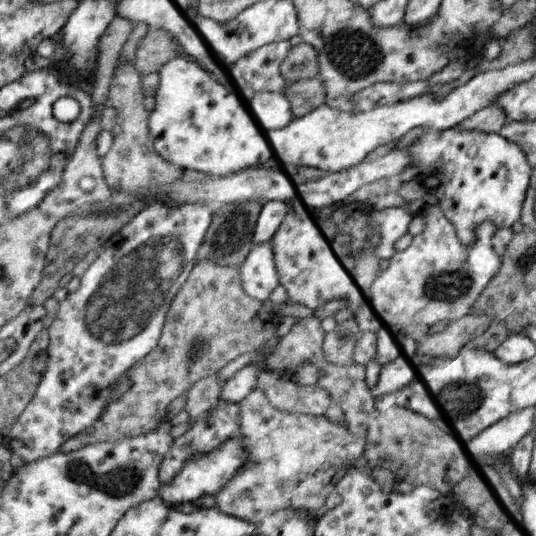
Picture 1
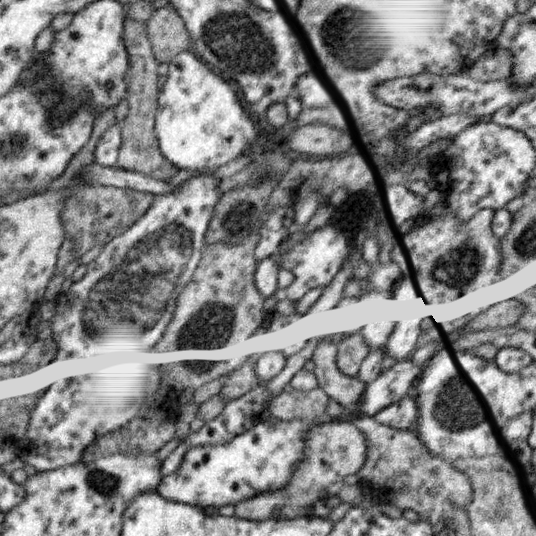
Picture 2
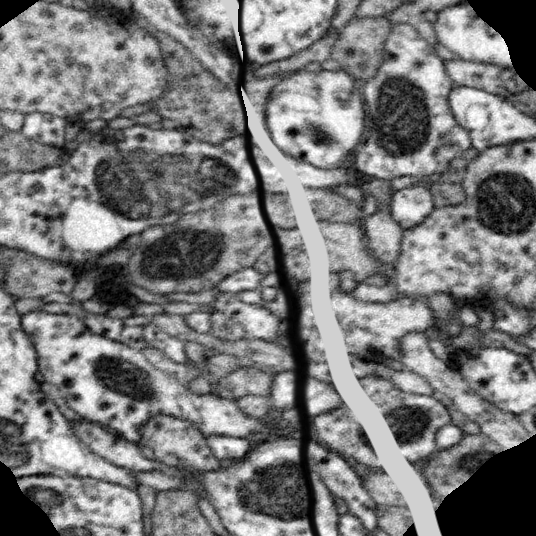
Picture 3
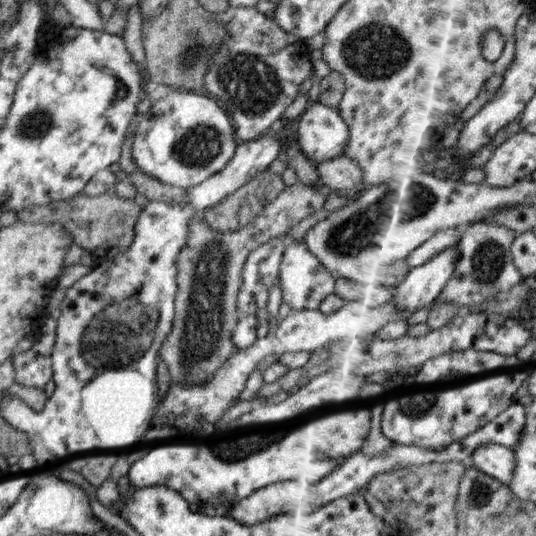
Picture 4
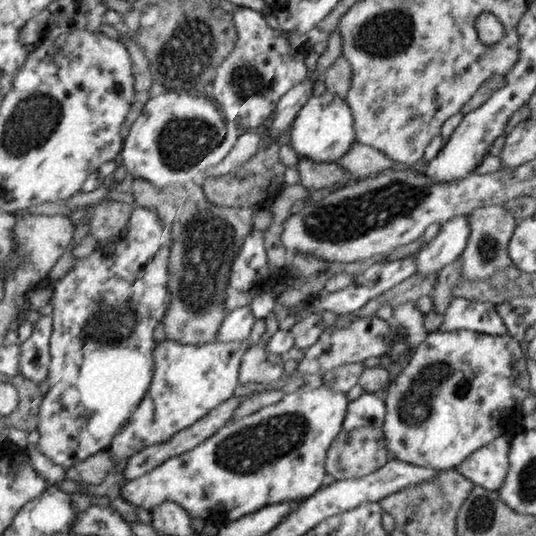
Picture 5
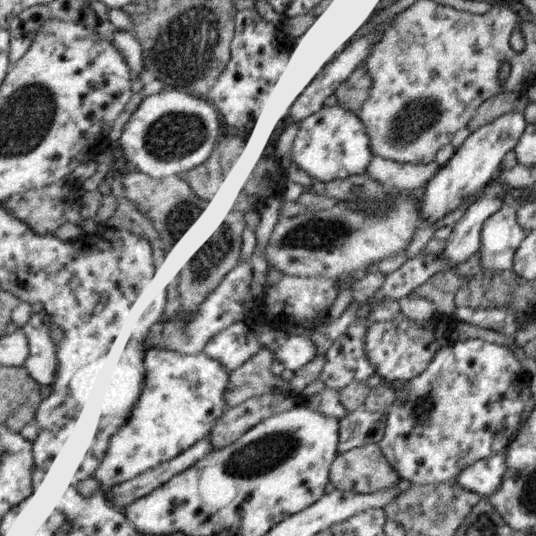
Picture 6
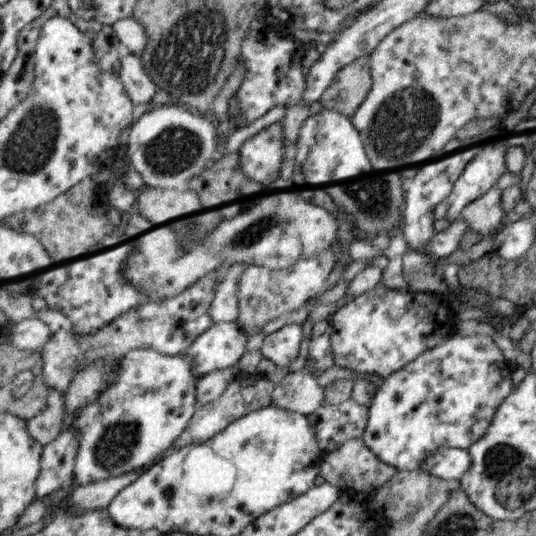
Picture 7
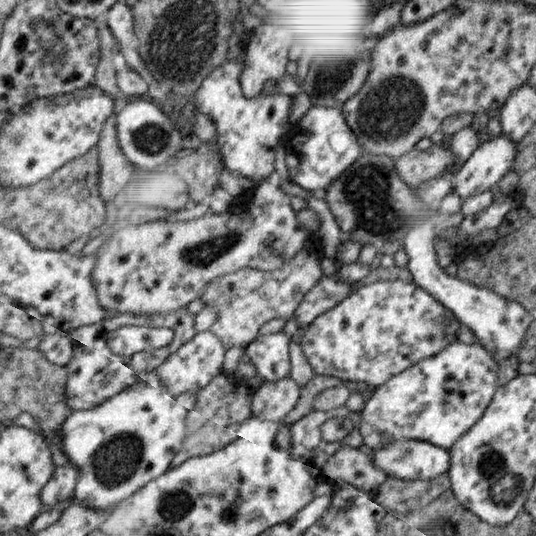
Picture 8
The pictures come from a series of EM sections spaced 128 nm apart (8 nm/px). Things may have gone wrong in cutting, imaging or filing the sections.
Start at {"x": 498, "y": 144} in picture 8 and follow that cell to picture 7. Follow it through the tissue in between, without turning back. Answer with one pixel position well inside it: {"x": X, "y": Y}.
{"x": 482, "y": 176}

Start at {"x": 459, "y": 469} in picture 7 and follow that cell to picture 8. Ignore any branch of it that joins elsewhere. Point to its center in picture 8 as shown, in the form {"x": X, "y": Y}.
{"x": 405, "y": 460}

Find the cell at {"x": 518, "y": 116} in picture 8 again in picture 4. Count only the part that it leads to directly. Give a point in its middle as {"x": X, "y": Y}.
{"x": 517, "y": 159}

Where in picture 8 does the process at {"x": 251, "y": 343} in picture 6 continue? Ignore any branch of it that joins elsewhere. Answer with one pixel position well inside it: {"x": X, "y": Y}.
{"x": 191, "y": 371}

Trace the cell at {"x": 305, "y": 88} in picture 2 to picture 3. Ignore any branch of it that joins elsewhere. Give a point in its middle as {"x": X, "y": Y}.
{"x": 411, "y": 206}

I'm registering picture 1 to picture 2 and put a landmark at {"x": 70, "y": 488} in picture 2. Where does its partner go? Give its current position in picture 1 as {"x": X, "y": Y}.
{"x": 62, "y": 485}

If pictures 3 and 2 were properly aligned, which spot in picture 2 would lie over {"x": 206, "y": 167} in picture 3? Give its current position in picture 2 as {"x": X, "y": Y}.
{"x": 152, "y": 250}

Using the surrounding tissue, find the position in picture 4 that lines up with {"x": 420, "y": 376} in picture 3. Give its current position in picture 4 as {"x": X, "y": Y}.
{"x": 457, "y": 222}

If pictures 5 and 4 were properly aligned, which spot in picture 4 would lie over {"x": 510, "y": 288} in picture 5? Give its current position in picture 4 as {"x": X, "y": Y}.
{"x": 511, "y": 300}

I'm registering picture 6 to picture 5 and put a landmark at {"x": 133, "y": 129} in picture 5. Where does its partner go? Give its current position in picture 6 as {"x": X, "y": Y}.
{"x": 129, "y": 121}

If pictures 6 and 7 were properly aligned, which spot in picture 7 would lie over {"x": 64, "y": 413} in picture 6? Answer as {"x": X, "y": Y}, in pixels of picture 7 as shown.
{"x": 69, "y": 409}

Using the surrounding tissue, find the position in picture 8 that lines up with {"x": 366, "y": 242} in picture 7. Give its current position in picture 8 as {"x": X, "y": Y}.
{"x": 361, "y": 248}

